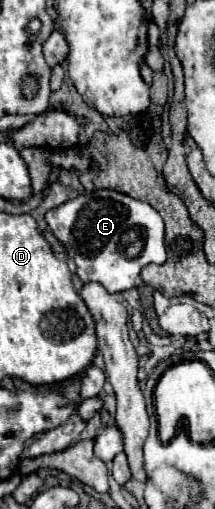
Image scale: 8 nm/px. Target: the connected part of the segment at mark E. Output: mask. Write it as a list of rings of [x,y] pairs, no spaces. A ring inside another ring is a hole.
[[[95,191],[81,205],[77,199],[69,199],[57,209],[47,211],[45,221],[75,263],[79,281],[101,283],[109,293],[133,289],[145,265],[159,265],[167,259],[161,215],[147,201],[133,199],[119,191]]]

